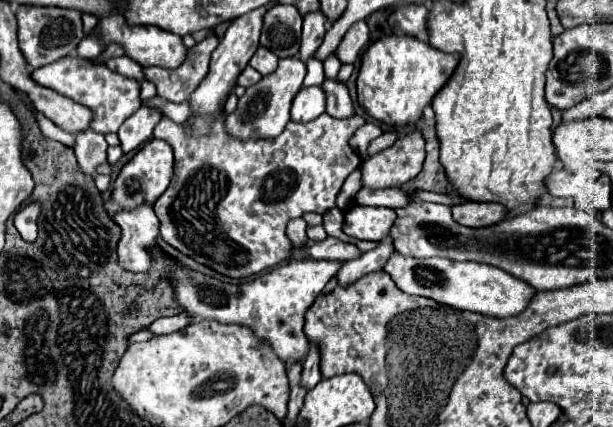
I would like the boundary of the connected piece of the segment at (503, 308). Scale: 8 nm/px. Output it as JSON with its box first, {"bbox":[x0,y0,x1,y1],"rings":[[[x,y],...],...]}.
{"bbox":[385,255,535,319],"rings":[[[393,255],[385,271],[395,279],[397,287],[409,295],[423,295],[441,305],[449,305],[459,311],[473,311],[495,319],[505,319],[519,315],[527,309],[529,301],[535,295],[533,287],[527,287],[523,279],[515,279],[507,275],[503,269],[495,269],[491,265],[475,263],[475,261],[451,261],[443,257],[429,257],[429,259],[413,259],[403,255]]]}

